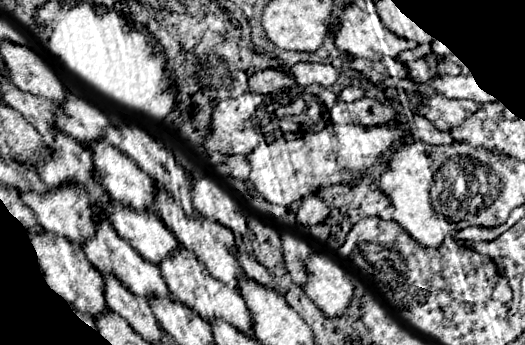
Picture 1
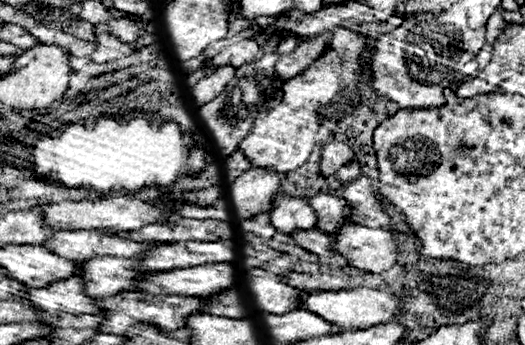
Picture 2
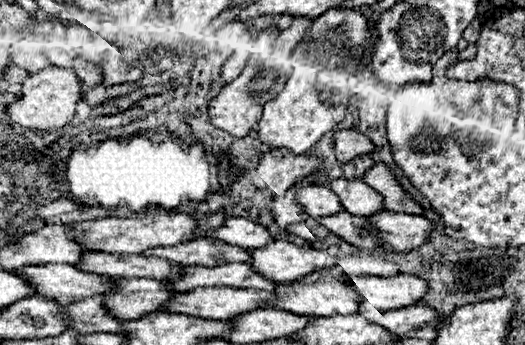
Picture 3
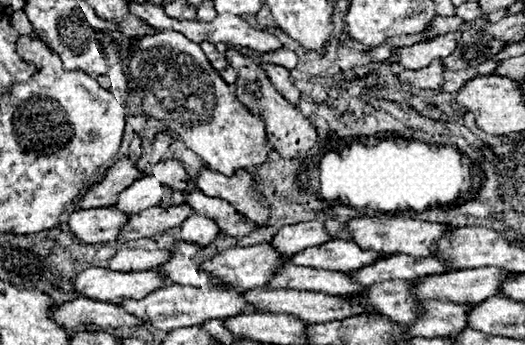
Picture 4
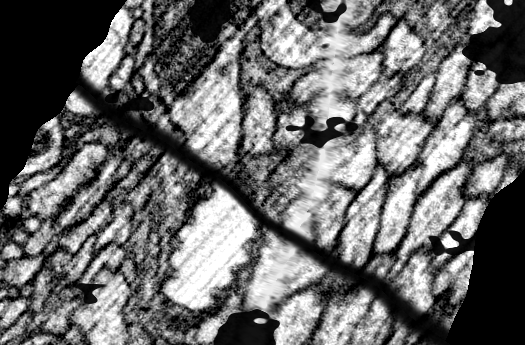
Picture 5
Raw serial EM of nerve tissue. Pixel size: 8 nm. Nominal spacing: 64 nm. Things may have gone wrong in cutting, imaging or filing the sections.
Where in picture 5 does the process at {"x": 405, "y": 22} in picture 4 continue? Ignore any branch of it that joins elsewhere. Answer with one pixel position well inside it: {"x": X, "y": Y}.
{"x": 46, "y": 203}

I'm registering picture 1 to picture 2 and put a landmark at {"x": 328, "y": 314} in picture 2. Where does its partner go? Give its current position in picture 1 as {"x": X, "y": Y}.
{"x": 266, "y": 325}

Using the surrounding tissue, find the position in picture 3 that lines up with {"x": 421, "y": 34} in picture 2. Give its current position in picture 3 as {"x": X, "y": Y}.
{"x": 409, "y": 17}

